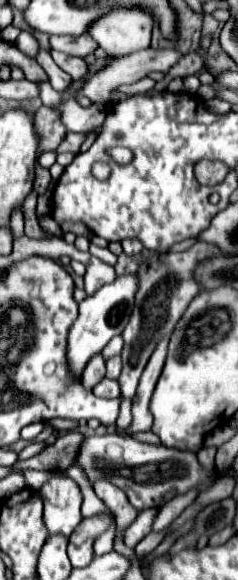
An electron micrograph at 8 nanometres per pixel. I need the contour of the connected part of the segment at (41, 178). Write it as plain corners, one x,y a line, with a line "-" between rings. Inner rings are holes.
36,161
36,181
34,181
34,189
38,191
38,195
46,193
50,179
52,179
52,177
50,177
50,171
44,169
44,167
40,167
38,161

